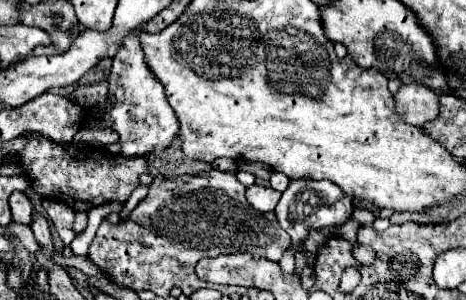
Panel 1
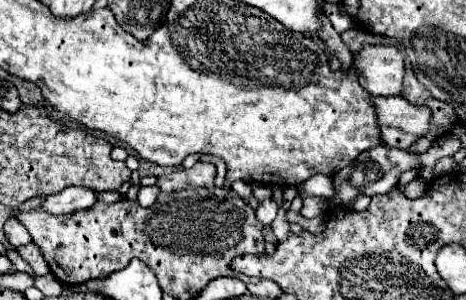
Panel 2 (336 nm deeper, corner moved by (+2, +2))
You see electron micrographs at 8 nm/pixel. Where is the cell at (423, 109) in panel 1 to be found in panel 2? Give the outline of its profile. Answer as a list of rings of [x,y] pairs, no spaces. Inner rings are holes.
[[[363,46],[353,58],[353,66],[371,96],[399,96],[403,92],[403,54],[395,46]]]

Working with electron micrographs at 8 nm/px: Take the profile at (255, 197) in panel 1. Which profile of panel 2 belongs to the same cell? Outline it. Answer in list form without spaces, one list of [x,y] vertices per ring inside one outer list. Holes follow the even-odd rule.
[[[273,198],[259,202],[259,206],[257,206],[257,218],[259,218],[261,224],[271,224],[275,220],[275,216],[277,216],[277,204],[275,204]]]

